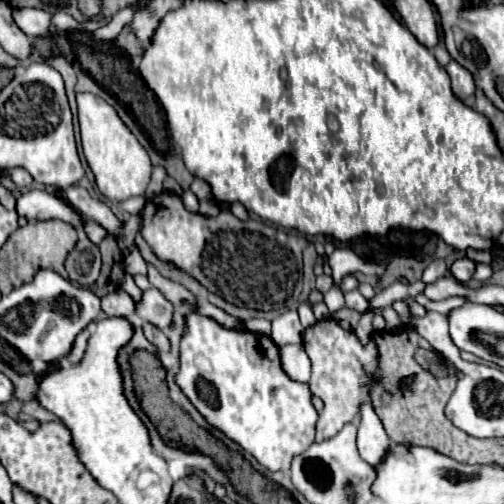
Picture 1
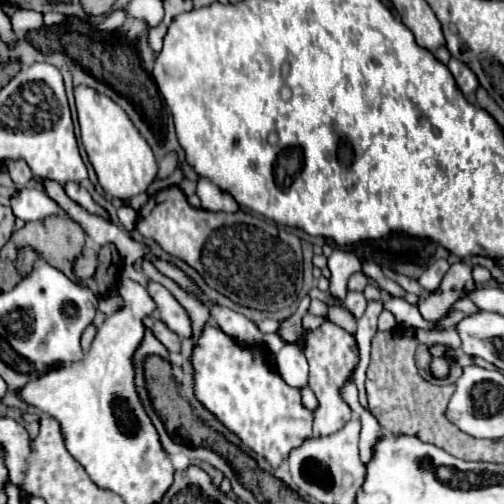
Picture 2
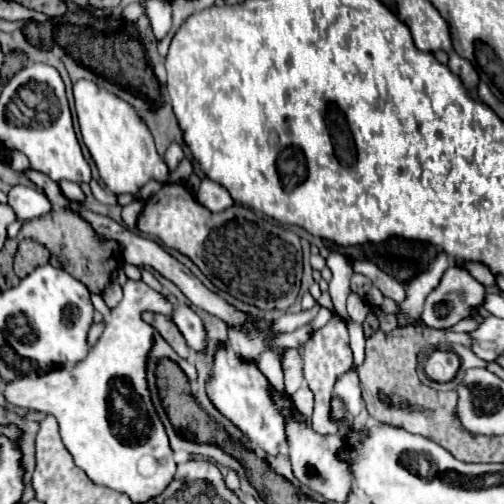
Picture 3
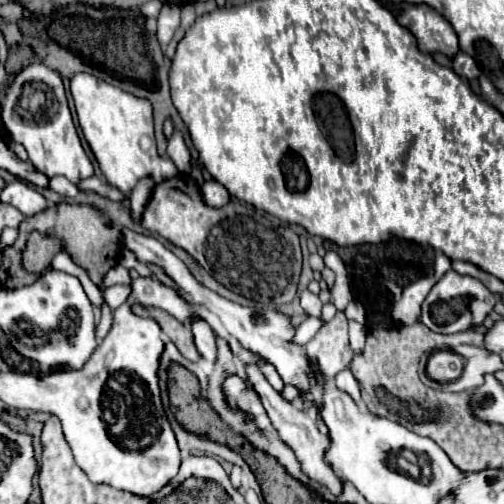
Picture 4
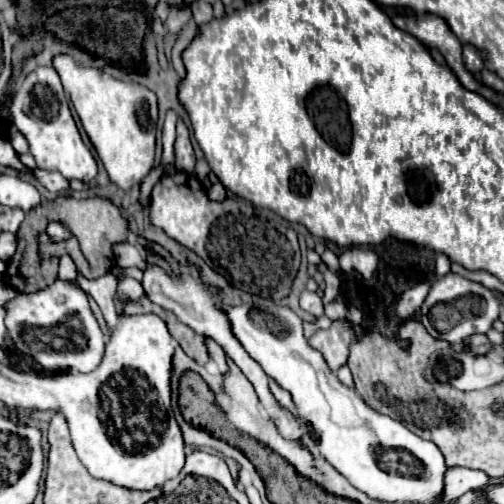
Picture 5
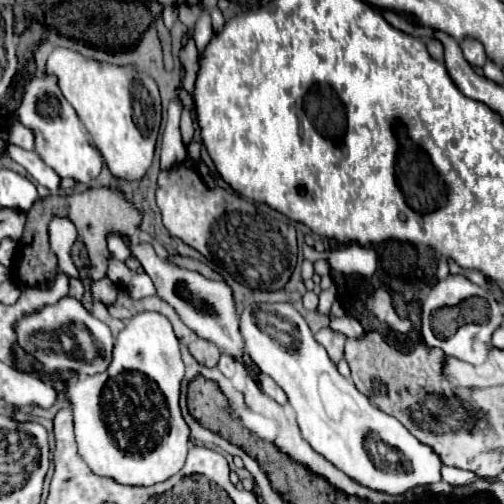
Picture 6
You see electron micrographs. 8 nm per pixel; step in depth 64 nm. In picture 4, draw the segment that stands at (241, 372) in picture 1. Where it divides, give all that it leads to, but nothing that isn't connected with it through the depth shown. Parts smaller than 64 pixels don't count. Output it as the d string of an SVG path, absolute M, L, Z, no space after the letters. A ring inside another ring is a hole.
M240 376L226 378L224 390L226 390L226 396L230 398L230 402L244 408L244 410L250 410L252 402L258 398L258 394L250 388L250 384L244 382Z

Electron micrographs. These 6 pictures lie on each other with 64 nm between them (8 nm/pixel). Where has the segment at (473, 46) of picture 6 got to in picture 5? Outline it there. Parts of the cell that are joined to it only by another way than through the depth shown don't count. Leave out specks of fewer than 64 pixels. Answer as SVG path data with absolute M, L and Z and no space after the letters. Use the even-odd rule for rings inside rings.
M464 44L464 64L472 74L478 74L484 68L480 52L476 52L476 48L472 48L470 44Z

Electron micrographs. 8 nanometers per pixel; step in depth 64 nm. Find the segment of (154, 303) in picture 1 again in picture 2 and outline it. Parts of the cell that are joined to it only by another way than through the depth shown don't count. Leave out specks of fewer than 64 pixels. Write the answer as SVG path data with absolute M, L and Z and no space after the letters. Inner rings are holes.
M148 280L148 292L160 310L162 322L180 338L192 338L192 320L188 312L180 306L180 302L162 284L154 280Z

